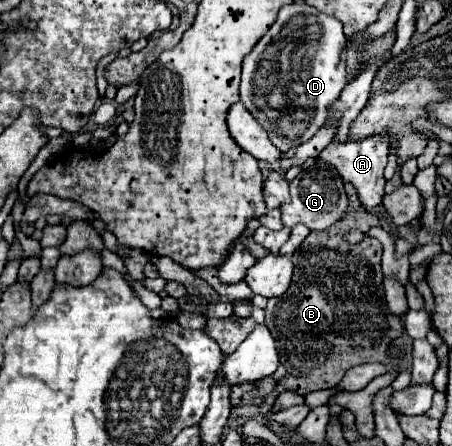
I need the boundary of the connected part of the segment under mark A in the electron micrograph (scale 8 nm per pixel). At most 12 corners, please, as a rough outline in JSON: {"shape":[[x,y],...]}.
{"shape":[[388,136],[332,142],[318,158],[356,188],[364,210],[382,204]]}

